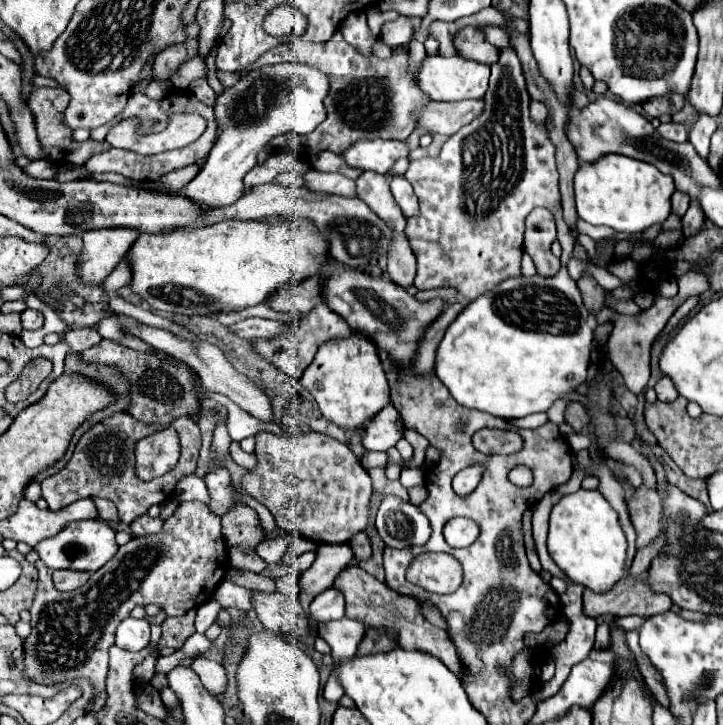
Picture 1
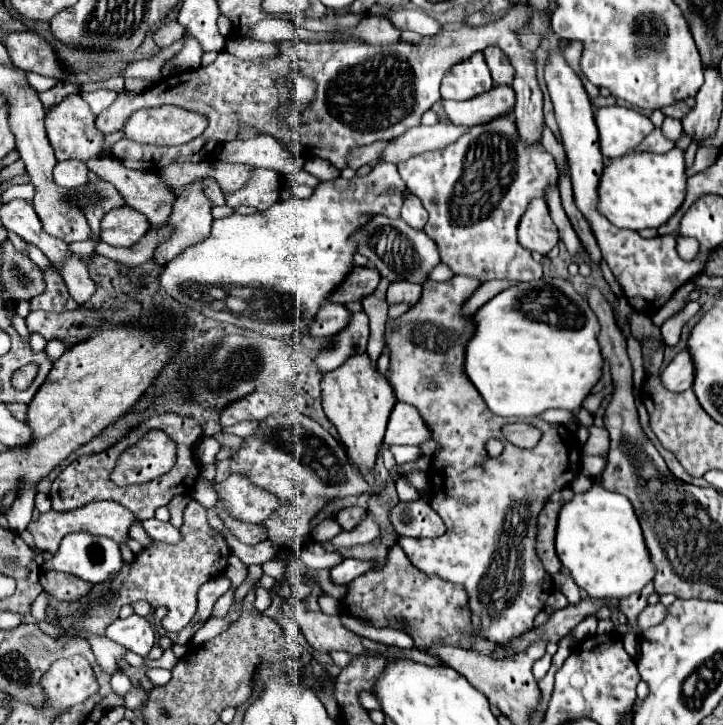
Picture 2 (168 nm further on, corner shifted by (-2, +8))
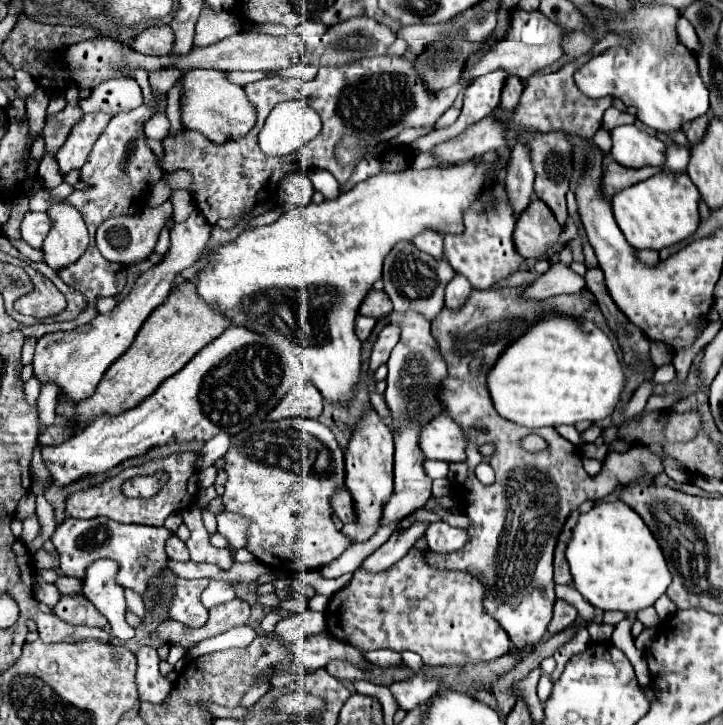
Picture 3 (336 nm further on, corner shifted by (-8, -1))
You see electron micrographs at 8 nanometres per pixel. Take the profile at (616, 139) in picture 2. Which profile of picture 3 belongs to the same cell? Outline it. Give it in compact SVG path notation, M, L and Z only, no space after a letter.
M635 124L611 130L611 158L627 168L664 166L666 145L656 136L639 130Z

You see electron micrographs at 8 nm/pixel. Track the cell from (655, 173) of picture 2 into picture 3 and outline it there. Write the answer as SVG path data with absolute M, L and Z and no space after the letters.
M661 172L613 196L613 214L625 240L635 248L661 250L691 236L699 226L699 190L685 172Z

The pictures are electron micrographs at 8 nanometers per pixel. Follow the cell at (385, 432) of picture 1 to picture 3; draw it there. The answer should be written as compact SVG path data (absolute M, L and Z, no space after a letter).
M445 414L435 416L419 432L419 450L431 460L465 460L465 438L459 426Z

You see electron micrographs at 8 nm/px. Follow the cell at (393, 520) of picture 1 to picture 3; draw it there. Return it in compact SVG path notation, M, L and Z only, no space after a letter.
M431 522L425 532L425 540L429 550L447 554L459 550L467 542L467 532L463 532L461 528L453 528L447 522Z

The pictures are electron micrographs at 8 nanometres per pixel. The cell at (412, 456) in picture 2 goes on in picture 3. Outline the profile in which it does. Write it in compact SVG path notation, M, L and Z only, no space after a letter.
M425 460L423 468L425 468L425 472L427 472L427 476L431 480L447 478L447 474L449 474L449 464L447 462L439 462L439 460Z

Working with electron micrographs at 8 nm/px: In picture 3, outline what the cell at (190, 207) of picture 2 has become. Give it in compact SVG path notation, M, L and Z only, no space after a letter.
M195 210L195 212L191 212L191 216L185 222L173 224L169 236L171 236L171 246L169 246L169 252L163 256L163 260L157 266L153 266L151 270L143 272L137 278L131 292L127 294L127 298L117 302L117 306L111 312L97 314L95 320L91 320L89 324L83 324L75 330L45 334L37 340L37 348L35 348L35 356L33 356L33 372L41 382L53 380L63 394L69 394L69 398L73 402L85 400L87 396L91 396L95 392L95 388L97 388L99 380L103 378L103 372L109 368L109 364L131 346L137 330L147 320L147 316L159 304L165 302L165 298L171 292L175 276L181 274L185 268L193 266L197 262L197 258L203 254L203 250L207 248L207 244L211 240L211 224L207 224L205 216Z

